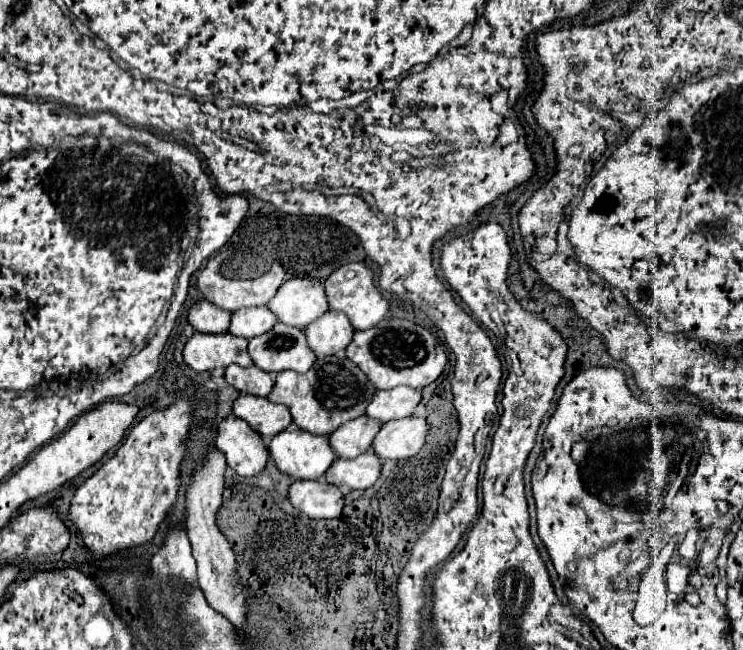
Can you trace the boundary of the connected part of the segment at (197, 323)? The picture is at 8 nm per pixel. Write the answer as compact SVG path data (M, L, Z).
M202 300L202 302L196 302L192 308L190 308L190 314L188 314L188 320L190 324L198 330L198 332L204 332L204 334L222 334L222 332L228 332L228 326L230 326L230 318L232 318L232 312L208 302L208 300Z

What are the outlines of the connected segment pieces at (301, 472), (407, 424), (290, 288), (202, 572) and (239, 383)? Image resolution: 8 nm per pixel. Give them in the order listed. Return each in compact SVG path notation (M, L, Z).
M302 428L280 432L268 444L268 450L278 470L298 480L324 476L338 458L330 446L330 436L314 436Z
M408 416L382 424L372 448L382 460L402 460L420 452L428 436L428 422L422 416Z
M292 278L280 286L268 308L280 322L306 328L312 320L328 312L328 298L320 280Z
M210 450L204 458L202 466L194 472L194 482L186 492L186 508L188 508L188 520L186 530L192 544L194 558L198 562L198 582L200 588L208 600L208 604L226 616L236 628L244 628L248 624L248 608L246 608L246 592L242 588L238 570L236 570L236 556L224 538L224 534L218 530L214 518L216 510L222 504L222 490L224 490L224 472L226 472L226 458L220 450Z
M232 364L226 368L226 380L242 394L256 394L256 396L268 396L274 386L272 376L260 370L258 366L242 368L238 364Z

